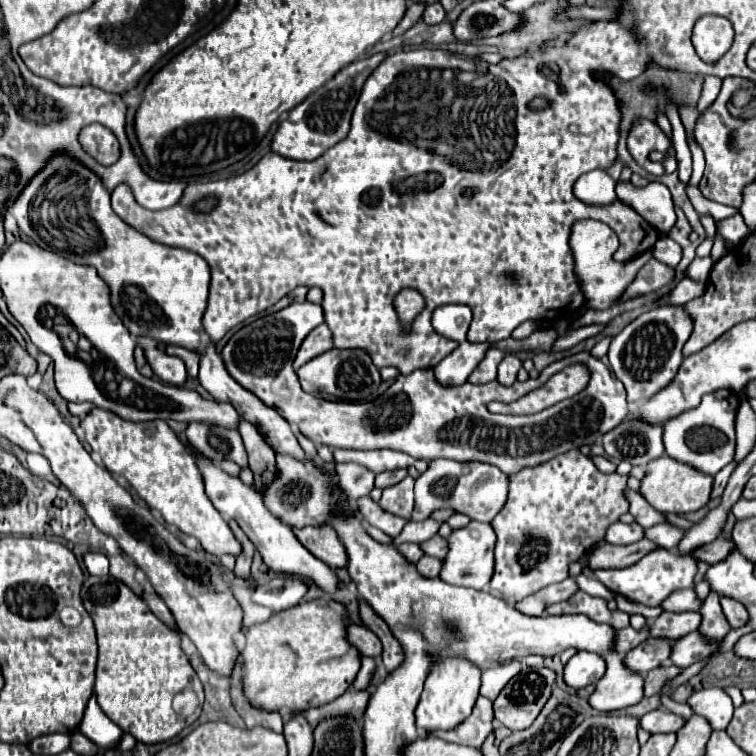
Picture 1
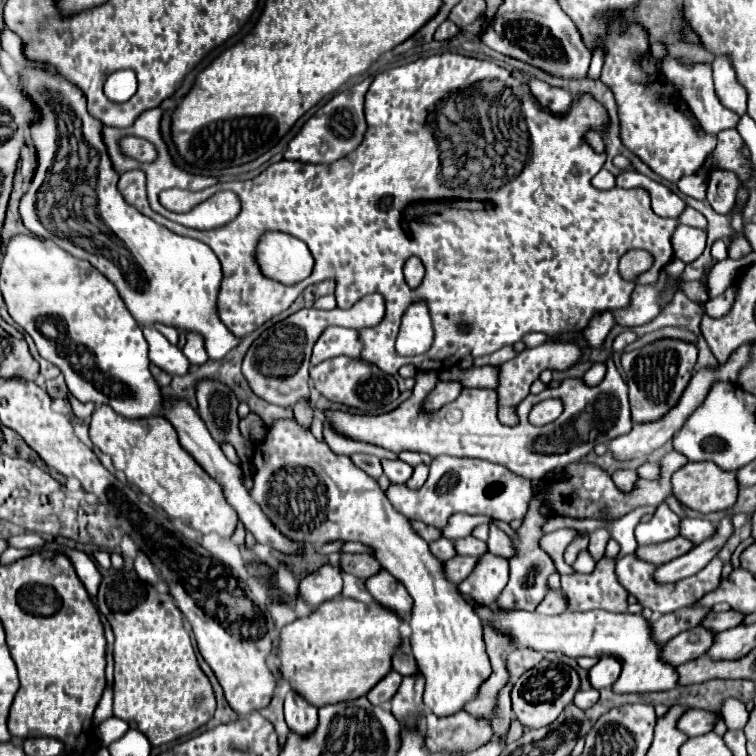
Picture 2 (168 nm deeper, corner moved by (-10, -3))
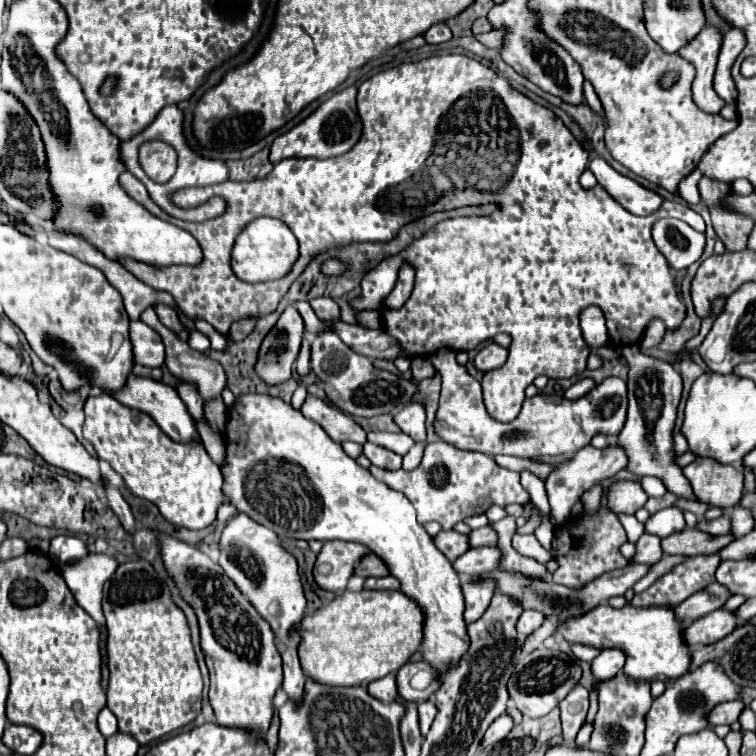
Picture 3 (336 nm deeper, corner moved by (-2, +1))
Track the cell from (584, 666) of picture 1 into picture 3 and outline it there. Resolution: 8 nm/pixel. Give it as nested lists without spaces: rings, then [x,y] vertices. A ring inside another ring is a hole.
[[[614,648],[614,650],[602,650],[602,652],[592,660],[592,674],[594,674],[594,678],[596,678],[598,682],[614,678],[614,676],[622,670],[624,660],[626,660],[624,652],[616,650],[616,648]]]

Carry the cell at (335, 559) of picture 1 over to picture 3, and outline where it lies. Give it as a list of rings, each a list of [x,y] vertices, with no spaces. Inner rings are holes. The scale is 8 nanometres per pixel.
[[[366,554],[366,556],[362,556],[360,562],[356,564],[354,574],[362,576],[362,578],[370,578],[370,576],[380,578],[380,576],[386,576],[388,570],[384,568],[384,562],[382,562],[376,554]]]

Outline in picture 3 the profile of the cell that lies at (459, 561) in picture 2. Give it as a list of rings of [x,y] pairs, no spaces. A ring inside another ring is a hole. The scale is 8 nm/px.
[[[470,548],[462,556],[454,560],[454,570],[458,574],[468,574],[468,576],[480,576],[484,572],[492,572],[498,566],[500,552],[498,548]]]

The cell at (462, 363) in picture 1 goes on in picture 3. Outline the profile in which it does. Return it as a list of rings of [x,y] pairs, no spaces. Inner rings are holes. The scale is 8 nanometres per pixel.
[[[412,400],[394,416],[394,420],[414,442],[426,442],[426,406],[422,402]]]

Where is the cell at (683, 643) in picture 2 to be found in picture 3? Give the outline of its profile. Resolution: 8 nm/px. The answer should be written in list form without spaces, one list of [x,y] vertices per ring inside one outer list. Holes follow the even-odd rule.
[[[716,610],[712,614],[702,616],[700,620],[694,620],[690,626],[684,628],[684,642],[688,646],[708,646],[716,640],[728,636],[736,628],[738,620],[734,612]]]

